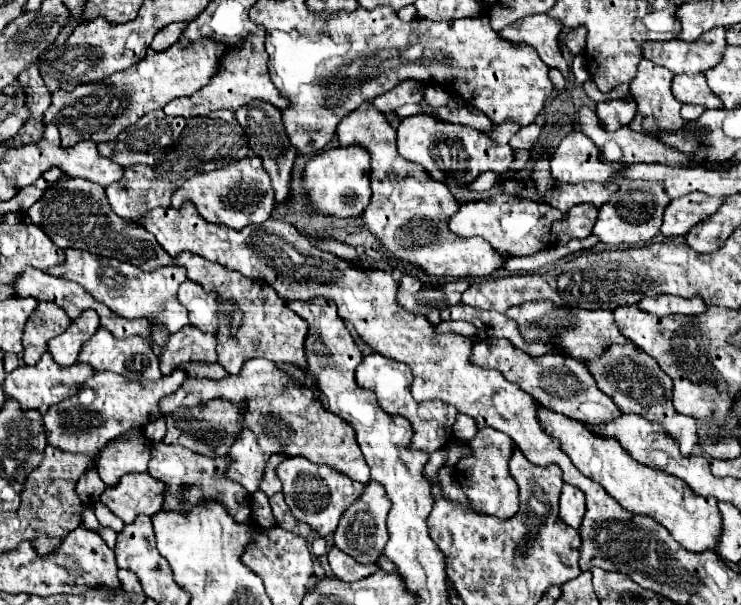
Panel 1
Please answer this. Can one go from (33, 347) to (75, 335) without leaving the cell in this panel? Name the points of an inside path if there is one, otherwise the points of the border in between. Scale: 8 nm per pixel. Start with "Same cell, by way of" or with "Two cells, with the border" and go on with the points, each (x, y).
Two cells, with the border (47, 351), (48, 342), (53, 337), (59, 336), (60, 334), (62, 334), (62, 332), (65, 332), (68, 329), (68, 326), (70, 326), (71, 320)

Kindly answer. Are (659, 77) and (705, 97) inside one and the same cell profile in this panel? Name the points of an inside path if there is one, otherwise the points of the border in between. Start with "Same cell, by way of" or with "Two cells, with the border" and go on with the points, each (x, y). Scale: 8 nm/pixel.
Two cells, with the border (675, 75), (671, 83), (671, 91), (672, 94), (676, 97), (676, 100), (678, 100), (678, 102), (681, 102), (681, 105)

